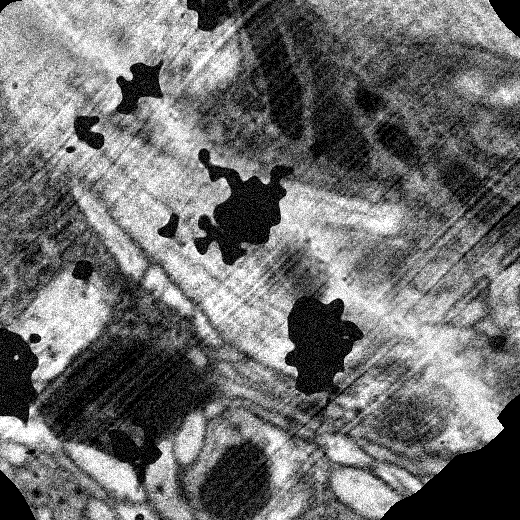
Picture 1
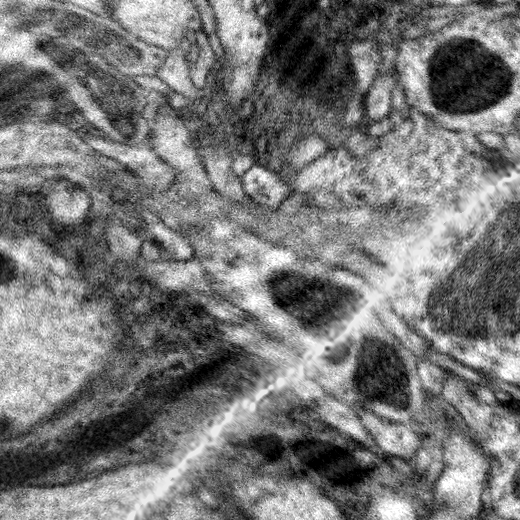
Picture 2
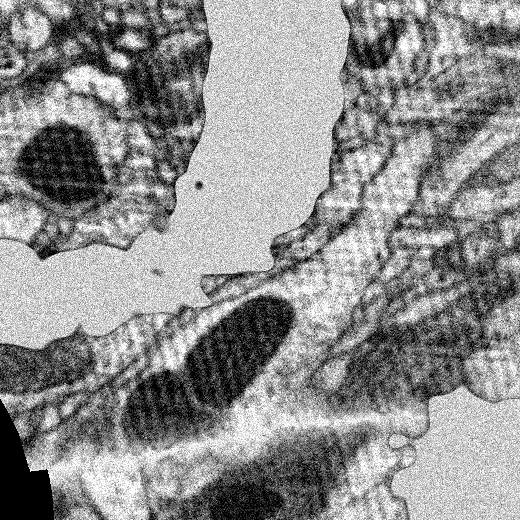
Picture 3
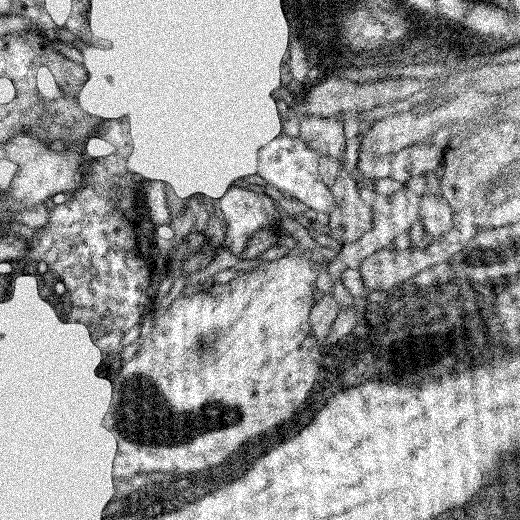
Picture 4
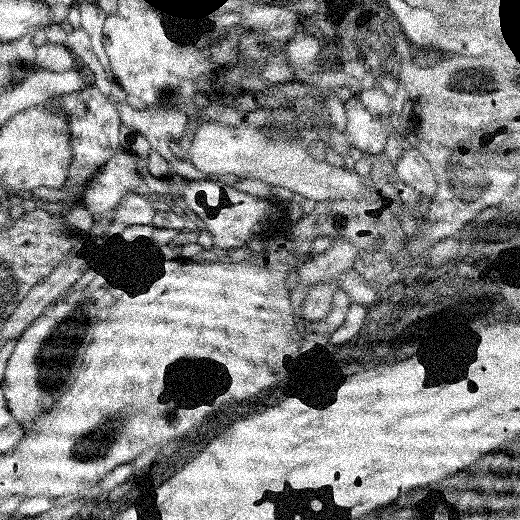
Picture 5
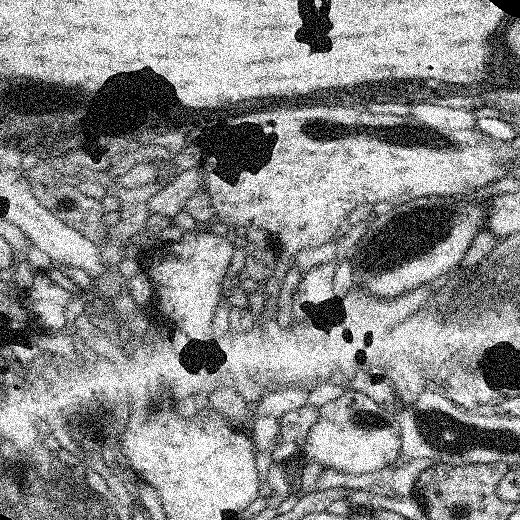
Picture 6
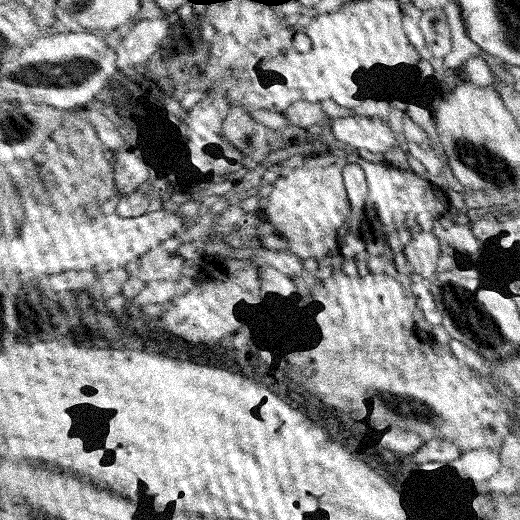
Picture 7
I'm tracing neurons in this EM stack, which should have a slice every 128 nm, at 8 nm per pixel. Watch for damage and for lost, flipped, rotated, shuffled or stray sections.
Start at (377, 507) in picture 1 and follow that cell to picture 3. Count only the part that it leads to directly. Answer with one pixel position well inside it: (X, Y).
(9, 227)

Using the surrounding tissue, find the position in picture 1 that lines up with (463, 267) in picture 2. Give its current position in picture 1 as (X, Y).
(374, 385)

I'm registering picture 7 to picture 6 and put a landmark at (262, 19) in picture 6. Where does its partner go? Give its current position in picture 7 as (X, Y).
(254, 495)

